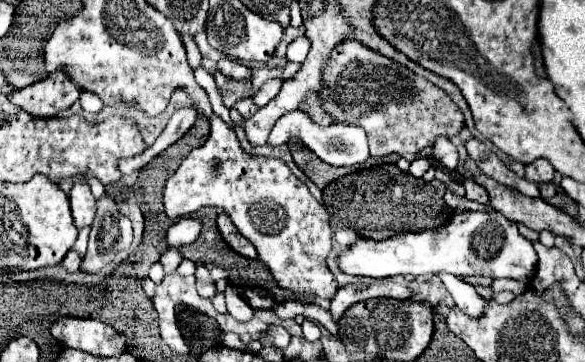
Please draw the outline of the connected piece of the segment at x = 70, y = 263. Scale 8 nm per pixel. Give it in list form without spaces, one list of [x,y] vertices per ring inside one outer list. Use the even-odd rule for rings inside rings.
[[[71,250],[71,252],[63,258],[61,266],[63,266],[67,272],[77,272],[77,270],[79,270],[79,266],[81,266],[81,256],[79,256],[77,252],[73,252],[73,250]]]

